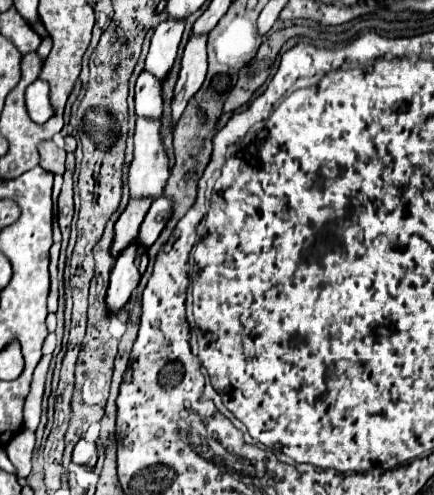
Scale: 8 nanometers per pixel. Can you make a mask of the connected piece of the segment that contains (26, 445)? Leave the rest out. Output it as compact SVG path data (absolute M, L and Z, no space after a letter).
M27 428L21 430L9 444L7 444L7 456L17 468L17 478L27 478L31 472L31 454L35 446L35 434Z

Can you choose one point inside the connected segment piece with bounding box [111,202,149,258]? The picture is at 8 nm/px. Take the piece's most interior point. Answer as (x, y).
(126, 228)

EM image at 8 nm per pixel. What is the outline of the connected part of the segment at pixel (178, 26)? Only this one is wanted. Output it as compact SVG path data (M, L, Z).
M165 20L155 28L155 34L151 38L151 48L145 60L145 72L153 74L159 80L165 78L177 56L183 28L185 28L183 22L173 22L173 20Z

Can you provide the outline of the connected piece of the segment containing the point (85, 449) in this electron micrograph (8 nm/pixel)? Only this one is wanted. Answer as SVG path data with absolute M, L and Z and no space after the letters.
M79 440L77 446L75 446L75 450L73 450L71 462L73 464L79 464L79 466L95 468L95 464L97 464L97 448L95 448L95 444L89 444L85 440Z

